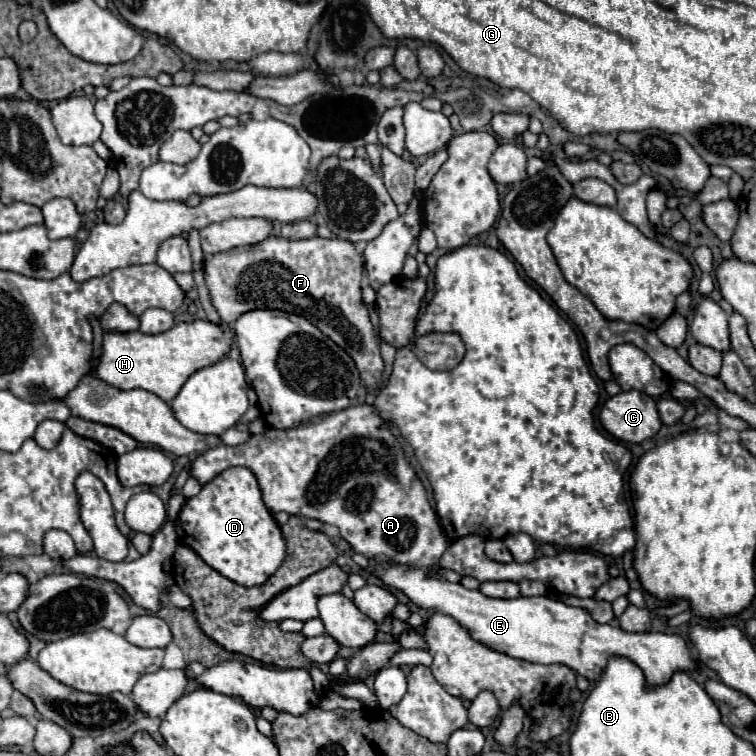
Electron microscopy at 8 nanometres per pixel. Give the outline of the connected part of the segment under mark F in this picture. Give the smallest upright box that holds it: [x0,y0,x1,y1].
[204,236,384,392]

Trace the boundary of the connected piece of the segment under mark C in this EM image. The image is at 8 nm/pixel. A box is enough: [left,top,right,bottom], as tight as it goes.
[600,390,662,444]

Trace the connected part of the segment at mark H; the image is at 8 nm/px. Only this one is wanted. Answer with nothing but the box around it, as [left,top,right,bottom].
[94,320,232,402]

